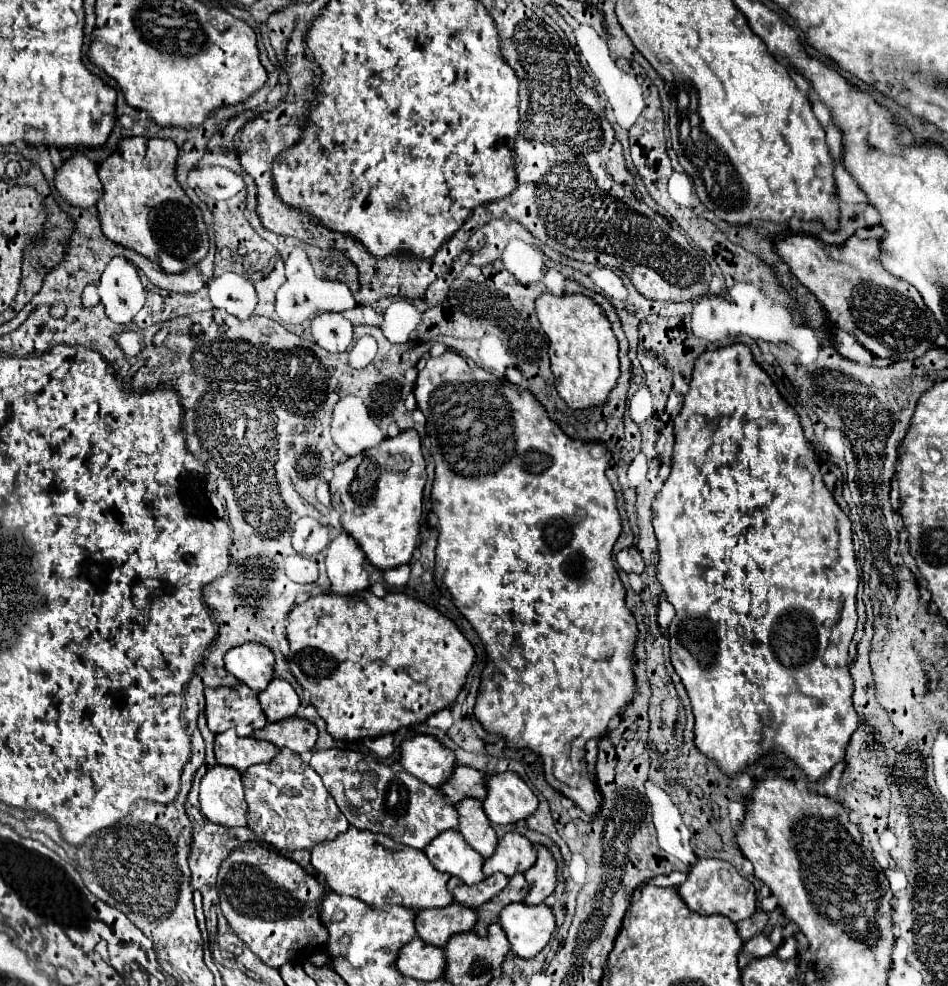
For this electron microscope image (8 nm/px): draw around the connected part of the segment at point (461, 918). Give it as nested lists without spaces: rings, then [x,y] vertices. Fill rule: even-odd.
[[[451,903],[443,909],[425,909],[417,913],[417,935],[437,947],[445,947],[451,935],[473,931],[477,909],[461,903]]]

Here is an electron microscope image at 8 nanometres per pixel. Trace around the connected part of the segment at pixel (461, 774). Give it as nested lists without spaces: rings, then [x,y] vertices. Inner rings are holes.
[[[461,765],[455,769],[453,777],[439,787],[453,805],[457,805],[461,799],[475,797],[475,799],[485,799],[487,795],[487,779],[485,773],[467,765]]]

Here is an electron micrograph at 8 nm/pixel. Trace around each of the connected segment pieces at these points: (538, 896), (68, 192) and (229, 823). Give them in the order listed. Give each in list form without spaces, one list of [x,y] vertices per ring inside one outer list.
[[[537,845],[537,861],[525,873],[525,879],[527,879],[527,883],[531,883],[531,891],[525,899],[527,905],[539,905],[555,891],[557,865],[555,865],[555,859],[547,847]]]
[[[75,153],[61,163],[55,171],[55,187],[71,205],[91,211],[95,211],[95,205],[103,195],[97,165],[83,153]]]
[[[215,765],[201,779],[199,801],[209,821],[225,827],[247,827],[247,803],[243,799],[241,773]]]

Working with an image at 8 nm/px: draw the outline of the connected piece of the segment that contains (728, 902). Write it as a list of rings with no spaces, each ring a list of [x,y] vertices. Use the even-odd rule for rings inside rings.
[[[699,859],[691,867],[687,881],[679,887],[679,895],[683,897],[683,901],[687,903],[691,911],[701,913],[701,915],[719,913],[719,915],[729,917],[733,923],[749,919],[757,907],[757,895],[755,895],[753,883],[741,877],[731,863],[721,861],[721,859]]]

